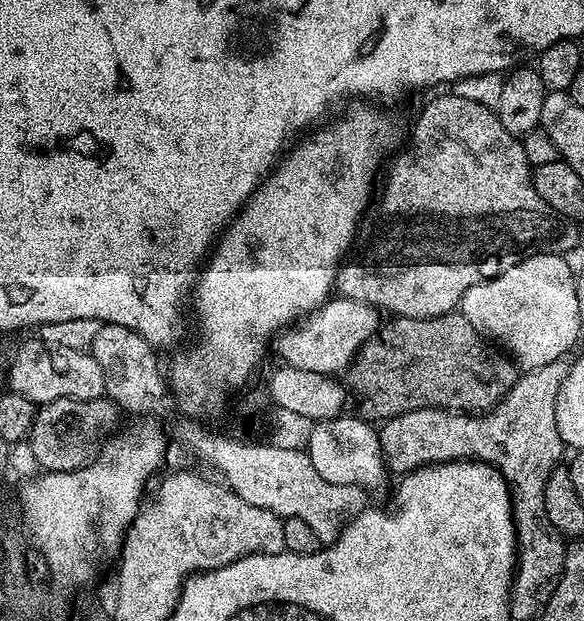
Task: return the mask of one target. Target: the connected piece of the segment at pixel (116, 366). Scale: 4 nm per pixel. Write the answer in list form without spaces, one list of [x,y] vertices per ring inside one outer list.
[[[101,324],[95,334],[91,354],[99,362],[99,370],[105,375],[105,396],[116,402],[122,413],[135,412],[143,416],[153,416],[169,408],[170,391],[157,376],[158,353],[135,330],[118,324]]]

